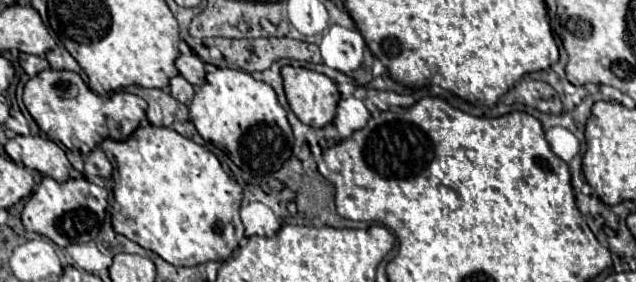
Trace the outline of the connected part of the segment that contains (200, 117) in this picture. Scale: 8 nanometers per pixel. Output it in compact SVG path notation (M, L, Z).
M217 69L207 73L205 85L201 85L189 107L189 117L195 123L199 135L229 151L231 161L253 177L263 177L281 169L281 165L293 153L293 129L287 121L285 109L275 99L275 91L255 81L249 73L239 69Z

